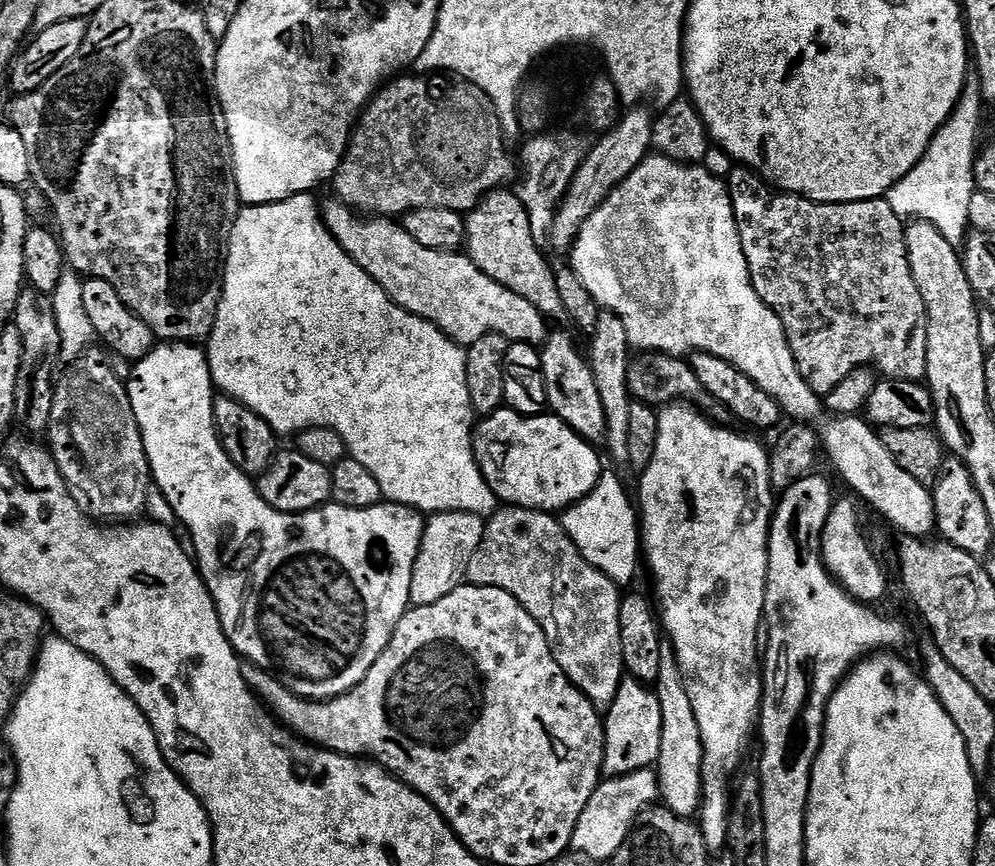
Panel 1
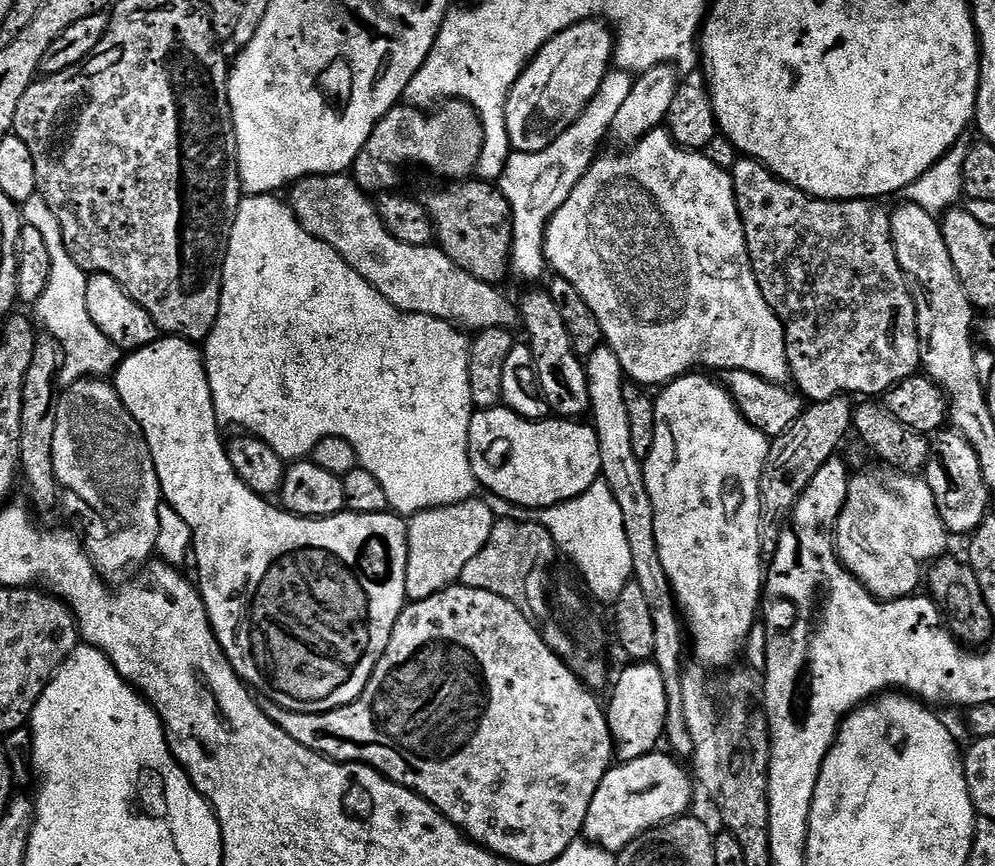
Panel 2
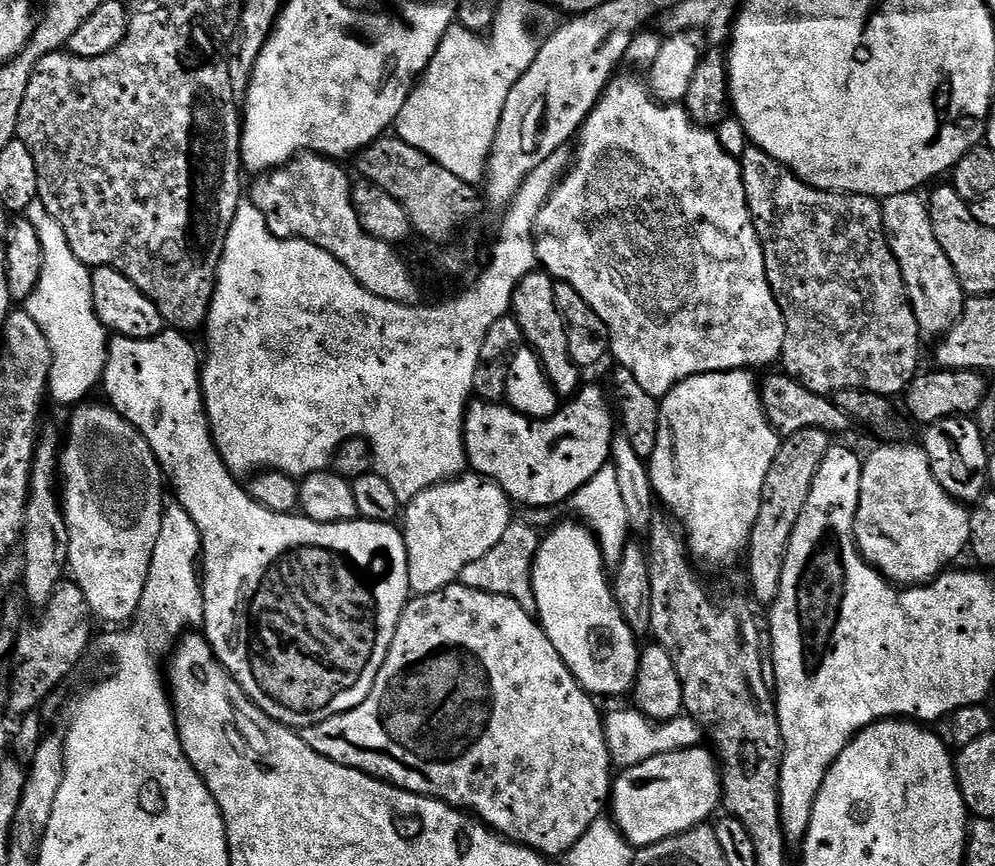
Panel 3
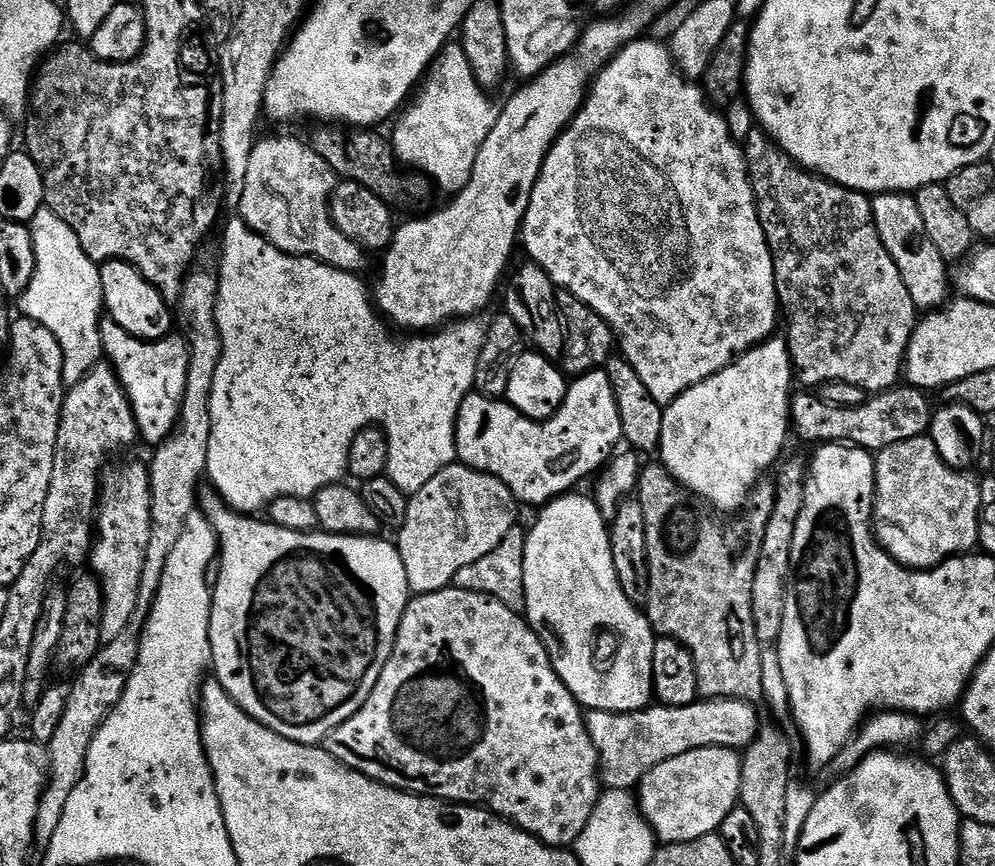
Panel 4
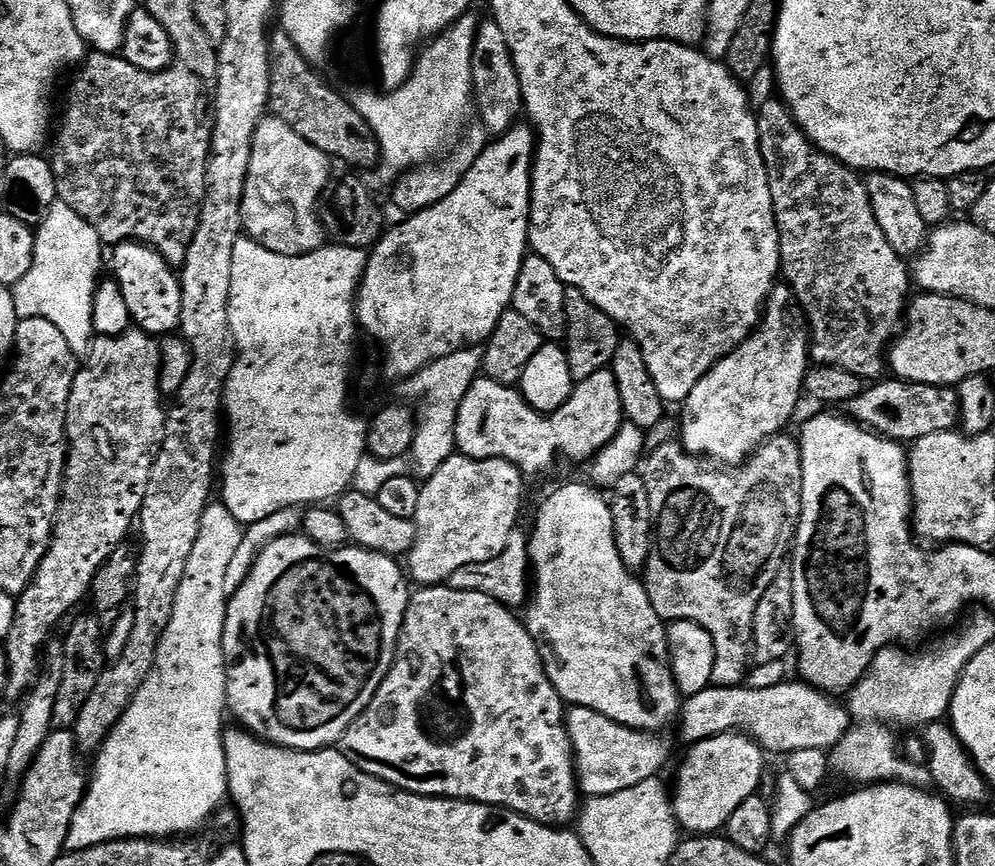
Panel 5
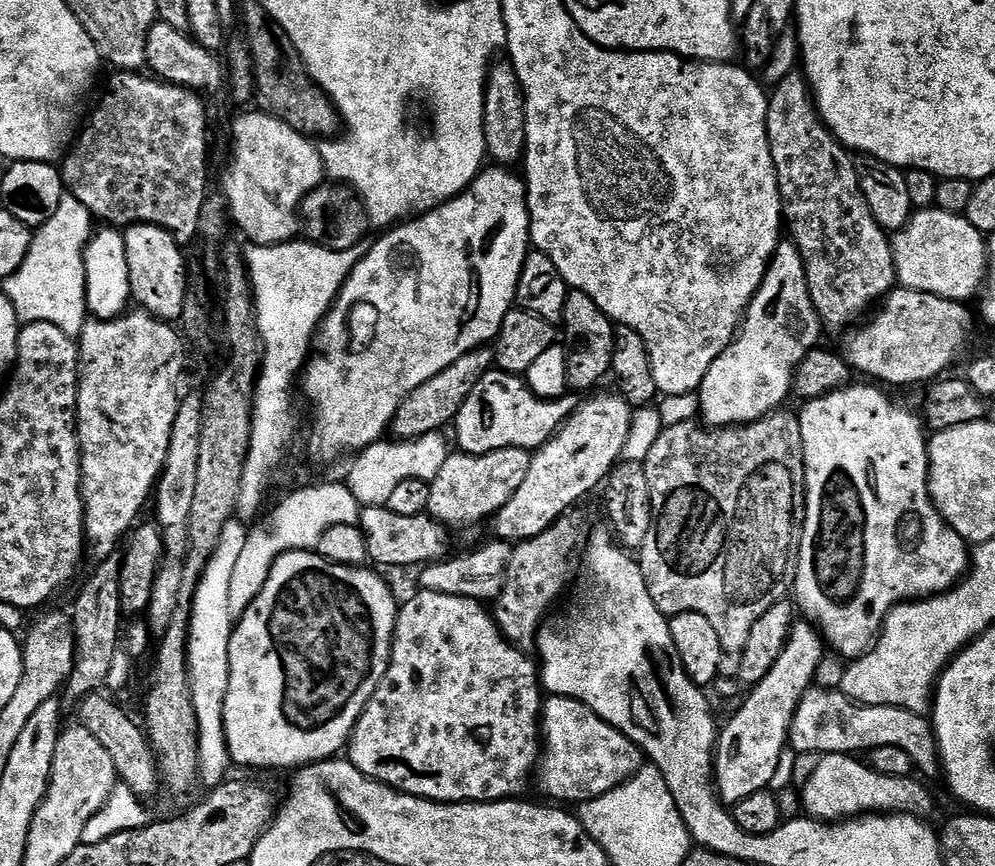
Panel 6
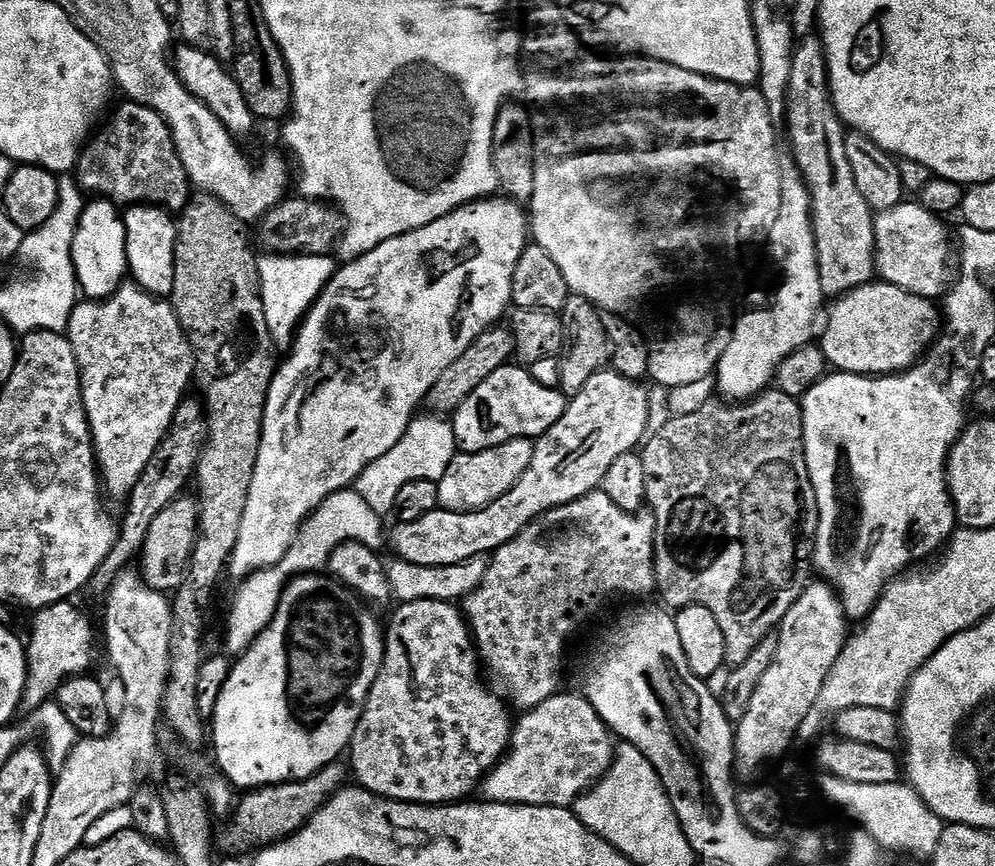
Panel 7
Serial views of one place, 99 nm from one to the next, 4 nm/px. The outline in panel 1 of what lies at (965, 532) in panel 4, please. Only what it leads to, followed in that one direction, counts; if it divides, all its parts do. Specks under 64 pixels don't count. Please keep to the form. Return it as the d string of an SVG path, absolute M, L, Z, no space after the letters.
M837 499L832 505L832 512L824 527L824 565L855 600L872 606L875 605L875 600L883 598L884 591L888 588L888 576L884 573L883 566L876 561L876 556L864 537L860 512L856 509L857 501L852 500Z

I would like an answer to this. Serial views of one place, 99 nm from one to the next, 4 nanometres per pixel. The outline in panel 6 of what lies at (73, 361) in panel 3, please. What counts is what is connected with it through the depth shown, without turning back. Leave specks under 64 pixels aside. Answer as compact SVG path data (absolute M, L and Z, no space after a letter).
M68 196L60 204L59 210L49 218L49 220L35 229L30 246L30 254L26 254L26 262L22 262L19 273L7 277L3 281L3 295L14 306L16 315L20 317L24 324L34 322L50 322L62 330L62 334L76 338L84 328L84 321L88 311L86 302L86 270L84 269L84 251L88 248L88 242L94 235L94 217L78 198Z

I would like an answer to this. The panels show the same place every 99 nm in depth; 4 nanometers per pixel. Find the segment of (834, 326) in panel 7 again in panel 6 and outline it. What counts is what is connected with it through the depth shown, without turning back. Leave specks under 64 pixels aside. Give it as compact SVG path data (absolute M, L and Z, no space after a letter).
M897 286L875 309L876 317L849 338L842 355L853 370L873 376L868 378L881 385L927 385L943 377L947 373L944 371L963 354L972 336L972 316L968 307L958 300Z

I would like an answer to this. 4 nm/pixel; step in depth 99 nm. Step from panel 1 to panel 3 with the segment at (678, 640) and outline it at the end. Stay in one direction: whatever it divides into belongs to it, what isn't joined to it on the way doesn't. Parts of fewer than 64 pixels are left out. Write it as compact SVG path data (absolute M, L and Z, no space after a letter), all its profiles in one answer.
M748 370L711 372L691 376L675 384L660 400L658 446L650 461L652 491L684 529L688 551L693 561L712 568L732 568L736 559L748 550L750 534L758 522L762 486L782 443L772 423L766 418L760 401L758 380Z

